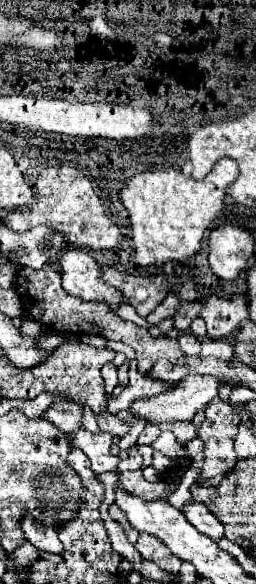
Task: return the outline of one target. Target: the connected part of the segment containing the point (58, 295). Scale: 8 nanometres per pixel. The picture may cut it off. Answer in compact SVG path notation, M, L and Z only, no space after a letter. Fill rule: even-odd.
M46 264L40 272L34 272L30 268L20 268L18 272L18 282L16 282L16 292L20 294L26 314L34 318L36 322L52 328L54 332L66 332L66 334L98 334L108 340L122 340L124 344L130 344L130 348L136 352L138 360L138 370L148 372L150 366L154 366L162 358L176 359L180 358L183 353L178 348L176 338L168 336L158 336L152 338L146 328L140 328L132 322L126 322L118 318L112 310L103 302L84 302L80 298L66 294L60 286L60 272L52 266ZM92 324L92 326L88 326Z

